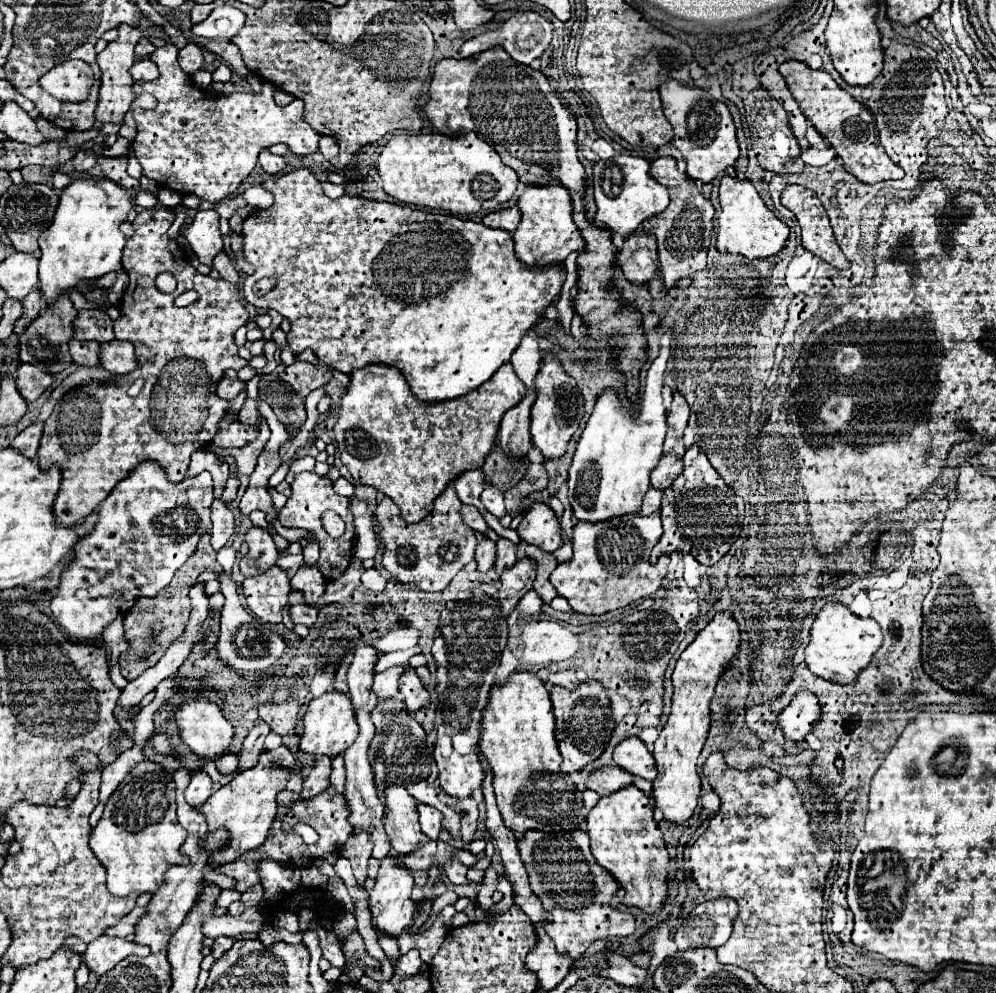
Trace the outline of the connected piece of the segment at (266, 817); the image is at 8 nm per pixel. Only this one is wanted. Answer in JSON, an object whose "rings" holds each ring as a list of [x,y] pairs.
{"rings":[[[281,745],[279,749],[273,749],[273,751],[263,751],[259,757],[259,763],[253,769],[247,769],[247,771],[235,775],[235,779],[231,783],[217,789],[209,797],[209,801],[205,801],[205,805],[201,805],[199,811],[207,819],[209,833],[213,833],[217,829],[227,829],[227,833],[229,833],[227,845],[223,849],[211,853],[211,857],[209,857],[209,865],[213,869],[227,861],[235,861],[243,853],[255,851],[263,845],[263,841],[267,839],[267,833],[271,829],[271,823],[277,815],[275,797],[281,789],[285,789],[287,775],[291,771],[301,771],[297,767],[299,767],[297,761],[293,759],[291,751],[285,745]]]}

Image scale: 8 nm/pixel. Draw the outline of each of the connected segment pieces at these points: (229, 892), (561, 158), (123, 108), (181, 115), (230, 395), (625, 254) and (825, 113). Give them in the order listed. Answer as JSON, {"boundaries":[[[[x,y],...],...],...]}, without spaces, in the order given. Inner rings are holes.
{"boundaries":[[[[225,889],[225,891],[221,891],[219,897],[217,897],[217,905],[219,905],[219,907],[229,907],[229,905],[231,905],[233,901],[237,901],[237,899],[241,899],[241,895],[235,893],[235,889]]],[[[493,47],[469,59],[443,59],[435,65],[433,71],[425,115],[429,117],[433,127],[439,129],[439,133],[443,135],[461,137],[469,131],[477,133],[501,155],[505,165],[515,169],[523,185],[551,185],[553,181],[559,181],[571,193],[575,225],[579,229],[589,229],[591,223],[585,217],[583,205],[585,171],[577,159],[577,121],[541,71],[515,63],[509,57],[509,53],[501,47]]],[[[121,25],[121,29],[117,29],[117,31],[119,31],[119,39],[115,43],[109,43],[97,55],[97,65],[101,69],[101,87],[99,87],[99,101],[97,101],[97,109],[95,109],[95,119],[99,123],[123,125],[123,117],[131,109],[131,103],[135,101],[135,95],[133,95],[133,83],[135,81],[129,77],[129,67],[135,61],[133,47],[143,35],[141,35],[141,31],[137,31],[129,25]]],[[[167,43],[151,55],[153,63],[159,69],[159,77],[155,81],[137,81],[135,91],[141,93],[153,93],[157,99],[155,109],[135,109],[133,117],[137,121],[137,137],[133,141],[135,157],[143,169],[143,175],[157,181],[159,185],[173,189],[177,193],[195,193],[199,199],[205,199],[209,203],[219,203],[225,197],[233,195],[237,187],[243,183],[243,179],[253,171],[257,163],[257,155],[261,149],[271,147],[275,143],[285,143],[291,153],[295,155],[309,155],[317,151],[319,133],[313,131],[305,119],[303,119],[303,101],[295,99],[287,107],[279,107],[273,101],[275,87],[271,83],[263,85],[263,91],[257,93],[231,93],[221,97],[207,97],[205,91],[193,87],[189,83],[189,75],[183,73],[183,69],[177,63],[177,47]]],[[[225,371],[223,377],[221,377],[221,381],[219,381],[219,385],[217,385],[217,395],[221,399],[227,399],[229,401],[229,399],[235,399],[237,393],[243,387],[245,387],[245,383],[239,381],[239,377],[237,377],[235,371]]],[[[637,231],[633,237],[625,239],[625,245],[617,255],[617,263],[629,283],[647,285],[655,277],[659,265],[653,235]]],[[[787,61],[779,67],[779,73],[799,103],[803,115],[829,141],[829,145],[837,151],[837,157],[843,159],[843,167],[853,177],[857,177],[861,183],[871,185],[887,179],[901,179],[905,175],[903,169],[887,157],[883,145],[879,143],[871,111],[865,105],[857,103],[845,89],[841,89],[827,71],[813,71],[805,63]]]]}

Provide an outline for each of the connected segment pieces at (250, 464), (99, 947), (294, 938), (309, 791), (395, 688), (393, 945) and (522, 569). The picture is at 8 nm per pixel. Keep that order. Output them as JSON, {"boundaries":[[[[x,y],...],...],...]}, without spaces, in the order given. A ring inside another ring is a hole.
{"boundaries":[[[[263,421],[263,423],[259,425],[259,437],[257,437],[253,443],[249,443],[249,445],[245,445],[241,448],[226,449],[220,448],[215,444],[210,444],[207,449],[219,456],[230,455],[235,457],[237,467],[239,467],[239,473],[249,477],[249,475],[255,471],[257,457],[259,457],[259,453],[263,451],[263,447],[265,447],[265,443],[267,443],[267,441],[269,441],[269,427],[267,427],[267,423]]],[[[101,935],[99,939],[95,939],[87,945],[83,959],[85,959],[85,965],[89,967],[89,971],[93,971],[95,975],[103,975],[109,969],[113,969],[121,959],[125,959],[129,955],[147,957],[149,949],[145,949],[143,945],[137,945],[133,941],[109,939],[109,937]]],[[[270,927],[258,933],[259,940],[264,946],[270,946],[276,942],[284,941],[288,944],[299,944],[302,941],[303,932],[291,933],[279,927]]],[[[317,757],[311,773],[303,781],[303,791],[299,793],[299,799],[309,799],[309,797],[325,791],[329,787],[329,775],[331,775],[331,759]]],[[[395,665],[389,667],[381,673],[375,673],[373,677],[373,691],[379,699],[387,699],[387,697],[395,697],[399,693],[399,677],[407,671],[405,665]]],[[[379,933],[379,943],[381,943],[383,951],[385,951],[385,957],[387,957],[391,963],[395,963],[395,961],[401,957],[401,951],[399,951],[399,945],[397,945],[397,939]]],[[[525,557],[525,559],[519,559],[513,569],[507,569],[501,575],[499,603],[501,603],[501,609],[503,609],[505,617],[509,617],[509,613],[517,607],[519,599],[531,589],[535,571],[537,571],[537,567],[533,565],[533,561],[529,561]]]]}

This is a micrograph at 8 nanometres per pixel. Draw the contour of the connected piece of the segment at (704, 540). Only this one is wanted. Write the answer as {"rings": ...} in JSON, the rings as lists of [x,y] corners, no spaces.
{"rings":[[[697,445],[687,449],[683,461],[683,473],[673,481],[669,489],[663,491],[663,537],[659,545],[653,547],[653,563],[657,563],[661,555],[677,551],[693,555],[701,565],[715,565],[741,535],[745,501],[725,485],[725,481],[711,467],[705,453]]]}

